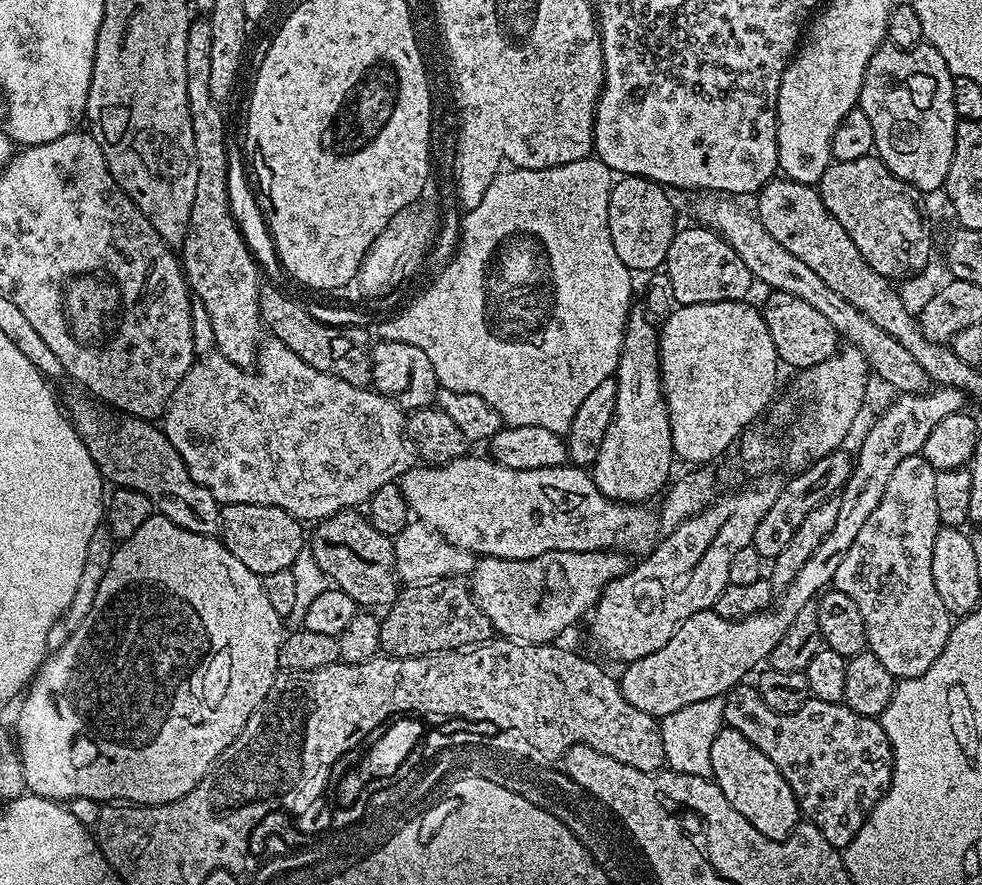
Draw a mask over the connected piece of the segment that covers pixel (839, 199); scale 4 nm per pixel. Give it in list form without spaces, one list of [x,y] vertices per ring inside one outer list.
[[[869,154],[854,158],[854,162],[838,160],[829,164],[818,181],[818,191],[826,210],[842,222],[842,230],[850,234],[862,258],[878,274],[889,278],[916,276],[927,266],[932,256],[932,232],[920,209],[922,193],[890,174],[879,156]]]

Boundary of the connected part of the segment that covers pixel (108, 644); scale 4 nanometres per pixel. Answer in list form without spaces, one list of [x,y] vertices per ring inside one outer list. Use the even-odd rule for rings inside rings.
[[[154,514],[142,522],[138,530],[134,530],[129,540],[117,547],[112,555],[110,570],[106,570],[106,578],[102,578],[102,586],[98,586],[98,595],[94,597],[94,606],[90,606],[90,614],[86,614],[80,625],[67,633],[68,641],[45,659],[19,701],[20,713],[16,716],[14,739],[18,745],[27,791],[33,796],[57,802],[94,798],[101,802],[131,802],[141,806],[169,804],[190,794],[190,790],[194,790],[194,786],[198,786],[198,782],[202,782],[204,775],[212,769],[216,759],[232,745],[234,738],[242,734],[250,714],[258,710],[272,689],[280,668],[280,624],[282,617],[274,614],[274,606],[270,606],[266,598],[263,579],[246,570],[246,566],[230,554],[223,542],[214,536],[194,534],[179,528],[165,516]]]

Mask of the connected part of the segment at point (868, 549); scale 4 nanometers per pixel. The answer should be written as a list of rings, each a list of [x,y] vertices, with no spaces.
[[[923,454],[904,459],[894,469],[890,483],[886,485],[886,494],[882,494],[882,502],[878,502],[874,514],[870,514],[858,538],[854,538],[846,558],[842,558],[838,566],[834,581],[835,591],[846,594],[846,598],[854,598],[858,610],[862,610],[862,622],[866,622],[867,651],[873,652],[878,662],[882,662],[882,666],[900,680],[926,674],[926,670],[934,666],[938,654],[942,654],[950,638],[954,623],[952,613],[942,606],[942,598],[938,598],[934,574],[930,570],[930,562],[934,558],[934,538],[942,527],[934,499],[936,473],[937,469],[926,462]]]

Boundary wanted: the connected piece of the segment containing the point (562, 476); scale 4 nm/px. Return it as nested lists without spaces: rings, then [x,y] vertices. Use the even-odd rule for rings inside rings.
[[[465,454],[445,464],[420,466],[424,468],[409,467],[408,471],[400,477],[398,483],[408,503],[409,513],[419,523],[430,526],[435,532],[442,534],[442,538],[446,538],[446,542],[471,552],[477,557],[493,556],[503,560],[529,560],[530,558],[538,558],[547,552],[603,552],[605,550],[619,550],[626,554],[632,548],[640,548],[648,543],[648,545],[651,545],[653,543],[652,538],[655,535],[657,537],[658,516],[655,511],[651,512],[648,506],[643,503],[621,504],[618,500],[606,498],[606,494],[602,494],[602,490],[598,490],[598,486],[592,481],[591,475],[583,467],[565,466],[562,468],[543,468],[542,470],[510,470],[510,466],[502,466],[487,455],[484,455],[485,457],[472,455]]]

